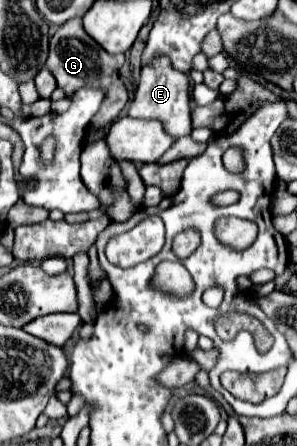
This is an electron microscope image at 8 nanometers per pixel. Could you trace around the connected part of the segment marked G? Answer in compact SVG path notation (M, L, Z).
M79 17L69 19L51 37L47 69L53 73L53 77L57 79L57 85L63 87L67 97L71 97L73 91L79 89L79 87L103 87L105 89L103 107L99 109L99 113L91 121L91 125L95 129L107 129L117 119L117 115L121 113L125 103L129 101L127 89L125 89L125 85L123 85L123 81L119 79L119 73L117 73L119 71L119 57L103 51L103 47L93 37L89 37L85 33Z

